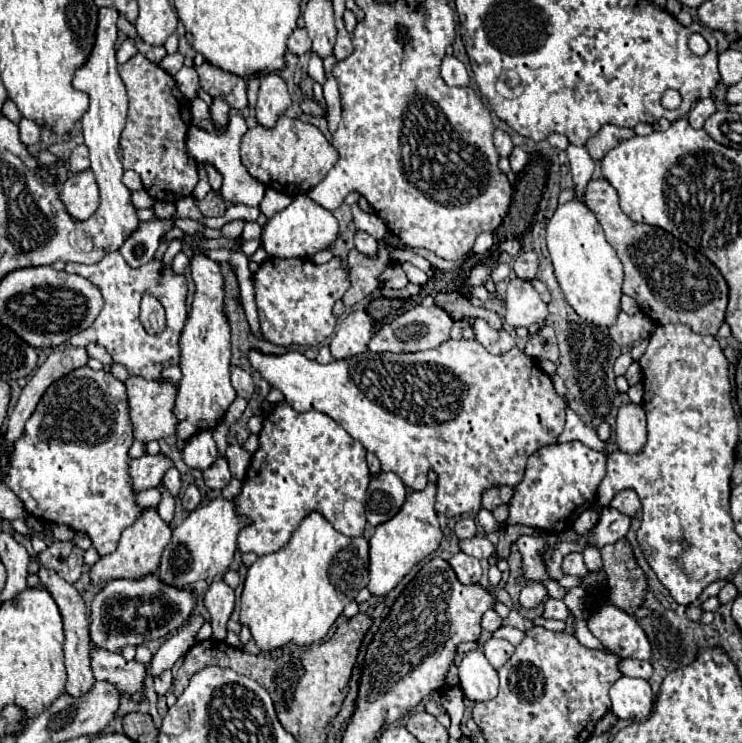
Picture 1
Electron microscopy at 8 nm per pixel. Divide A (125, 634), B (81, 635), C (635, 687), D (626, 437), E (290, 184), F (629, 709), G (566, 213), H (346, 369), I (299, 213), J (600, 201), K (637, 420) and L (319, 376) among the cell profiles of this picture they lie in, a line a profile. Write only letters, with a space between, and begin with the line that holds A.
A
B
C F
D K
E
G
H L
I
J

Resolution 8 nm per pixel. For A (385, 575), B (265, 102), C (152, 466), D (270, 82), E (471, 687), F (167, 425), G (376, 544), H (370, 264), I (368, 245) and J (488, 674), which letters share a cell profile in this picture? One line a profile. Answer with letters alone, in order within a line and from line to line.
A G
B D
C
E J
F
H
I

